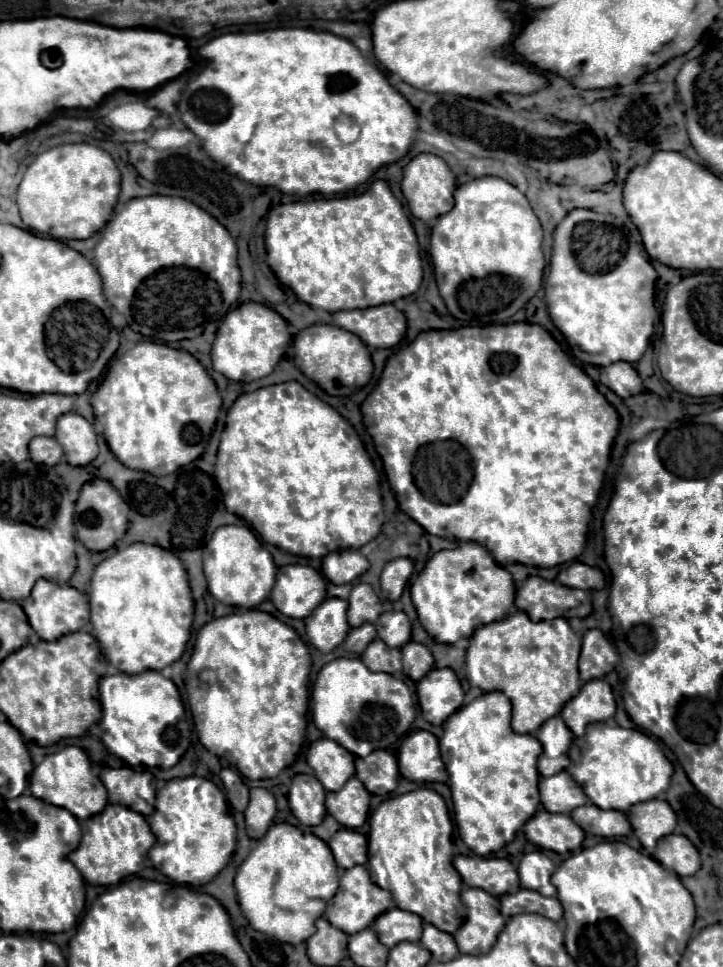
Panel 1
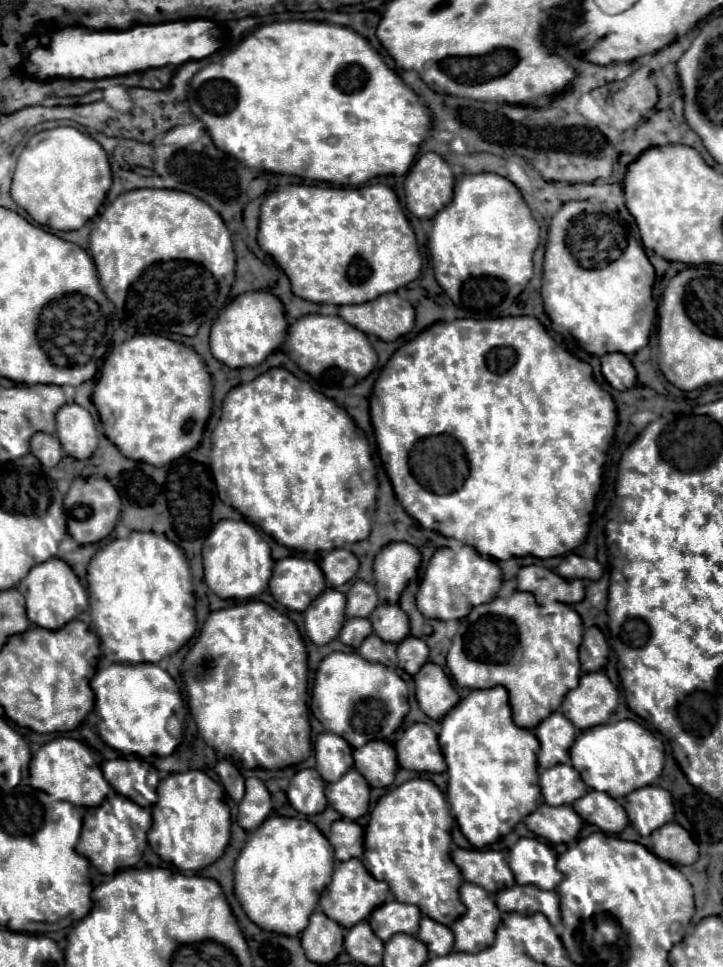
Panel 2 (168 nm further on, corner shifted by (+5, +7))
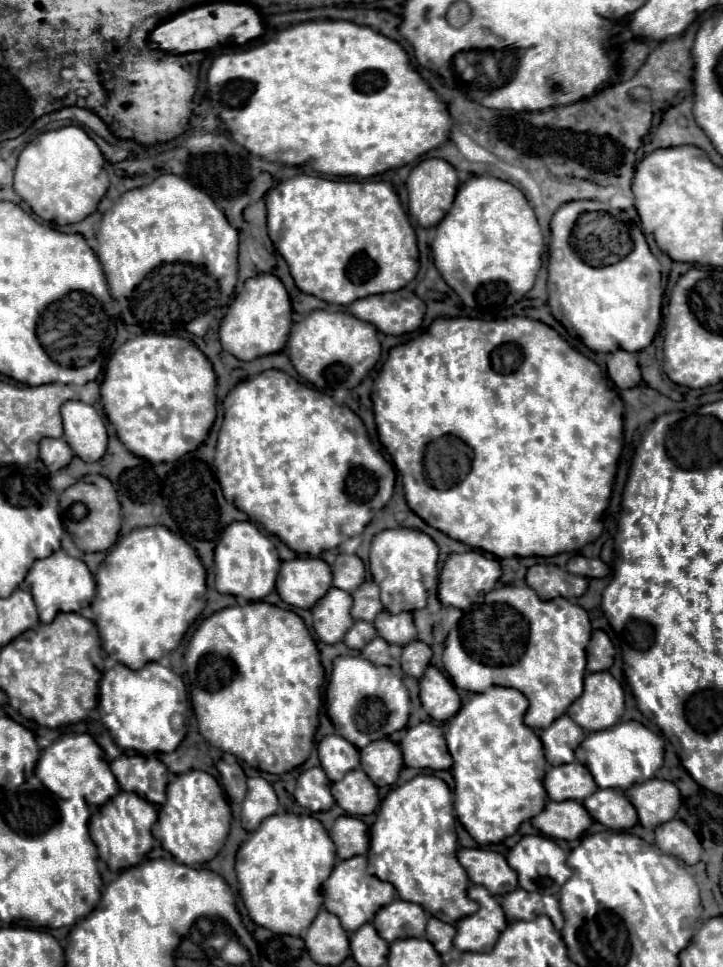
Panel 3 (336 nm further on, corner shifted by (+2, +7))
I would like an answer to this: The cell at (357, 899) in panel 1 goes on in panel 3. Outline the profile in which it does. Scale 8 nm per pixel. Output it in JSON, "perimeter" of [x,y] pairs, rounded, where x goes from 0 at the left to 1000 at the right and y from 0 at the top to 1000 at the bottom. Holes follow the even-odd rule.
{"perimeter":[[[485,886],[477,890],[469,890],[447,915],[447,928],[450,928],[450,940],[461,946],[469,948],[472,957],[477,963],[488,965],[499,957],[516,952],[521,940],[535,936],[538,932],[546,930],[546,919],[541,913],[524,911],[519,905],[508,903],[508,888],[505,886]]]}

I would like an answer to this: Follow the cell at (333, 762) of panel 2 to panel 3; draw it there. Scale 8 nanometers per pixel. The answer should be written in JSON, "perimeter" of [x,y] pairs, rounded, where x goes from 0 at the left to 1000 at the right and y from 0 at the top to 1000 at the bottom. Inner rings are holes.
{"perimeter":[[[452,760],[441,766],[441,785],[458,808],[472,808],[477,799],[497,793],[497,775],[469,760]]]}

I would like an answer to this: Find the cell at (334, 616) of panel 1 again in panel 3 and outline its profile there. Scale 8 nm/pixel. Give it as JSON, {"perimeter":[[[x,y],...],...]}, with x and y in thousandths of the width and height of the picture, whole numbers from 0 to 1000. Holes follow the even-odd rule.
{"perimeter":[[[458,607],[455,613],[430,630],[433,650],[447,665],[466,665],[474,661],[480,650],[488,646],[485,638],[488,619],[483,613]]]}

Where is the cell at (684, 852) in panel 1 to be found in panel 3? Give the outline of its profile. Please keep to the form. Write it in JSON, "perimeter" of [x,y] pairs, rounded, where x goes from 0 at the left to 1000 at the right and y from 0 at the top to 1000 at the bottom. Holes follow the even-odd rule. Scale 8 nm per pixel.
{"perimeter":[[[931,847],[906,857],[906,874],[920,882],[939,886],[950,895],[961,895],[970,888],[972,876],[964,863],[942,849]]]}

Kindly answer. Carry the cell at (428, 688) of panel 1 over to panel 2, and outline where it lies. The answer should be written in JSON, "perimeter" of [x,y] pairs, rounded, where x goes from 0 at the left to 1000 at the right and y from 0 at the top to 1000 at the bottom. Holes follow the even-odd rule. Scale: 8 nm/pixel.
{"perimeter":[[[589,686],[573,700],[573,706],[578,729],[595,744],[611,744],[636,725],[620,698],[603,686]]]}

